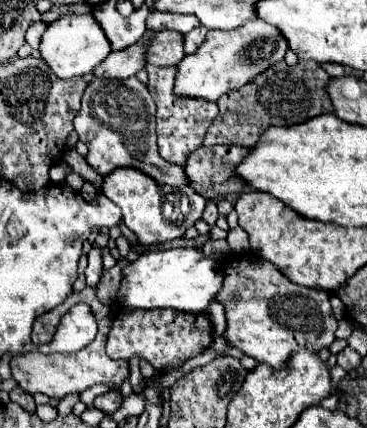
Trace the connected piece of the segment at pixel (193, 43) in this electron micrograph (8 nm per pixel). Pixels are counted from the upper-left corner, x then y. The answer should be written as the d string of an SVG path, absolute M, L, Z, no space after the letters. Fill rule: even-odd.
M197 27L191 33L187 33L185 35L185 53L187 55L195 53L201 47L201 43L205 41L205 35L207 35L207 29L205 27Z

